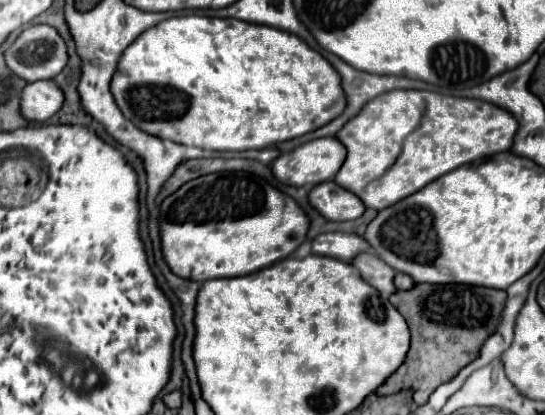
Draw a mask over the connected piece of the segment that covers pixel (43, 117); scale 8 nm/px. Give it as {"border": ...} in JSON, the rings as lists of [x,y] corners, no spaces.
{"border":[[[53,81],[27,83],[21,91],[21,115],[31,125],[41,125],[51,119],[63,105],[63,93]]]}

